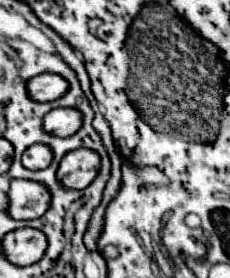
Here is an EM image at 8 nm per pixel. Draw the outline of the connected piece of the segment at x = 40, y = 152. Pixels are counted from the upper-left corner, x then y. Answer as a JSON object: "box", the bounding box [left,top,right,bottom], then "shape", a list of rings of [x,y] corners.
{"box":[23,143,53,171],"shape":[[[35,143],[35,145],[31,145],[31,147],[23,153],[23,165],[25,165],[27,169],[33,169],[33,171],[49,167],[51,161],[53,161],[53,151],[51,151],[51,147],[45,145],[45,143]]]}

